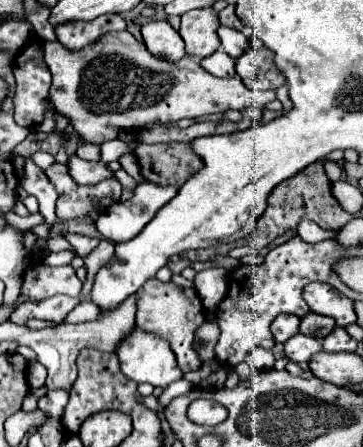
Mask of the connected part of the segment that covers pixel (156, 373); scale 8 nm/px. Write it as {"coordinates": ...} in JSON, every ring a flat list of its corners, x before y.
{"coordinates":[[137,326,125,336,125,340,121,340,121,344,117,344,117,356,119,356,123,374,135,382,149,382,153,386,165,388,169,382,181,378,181,370,175,362,173,350,169,348,169,342,161,340,161,336,153,336]]}

